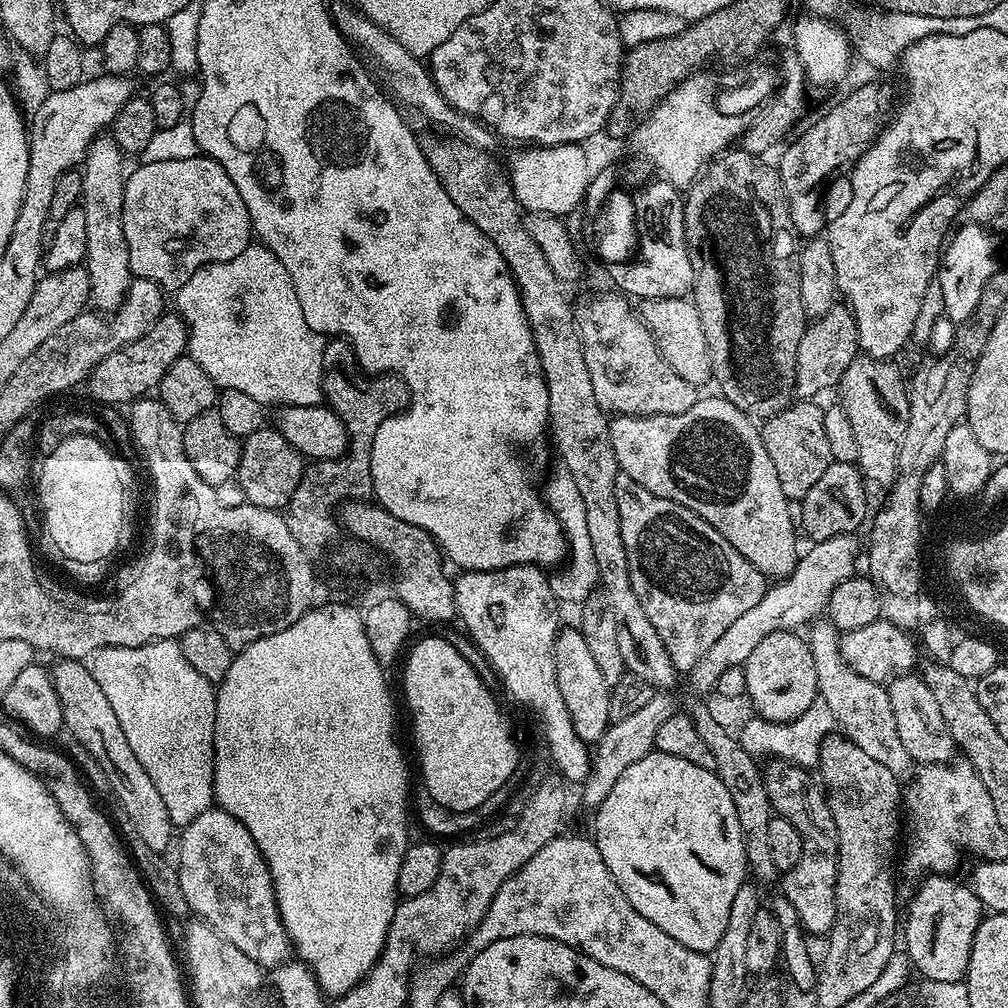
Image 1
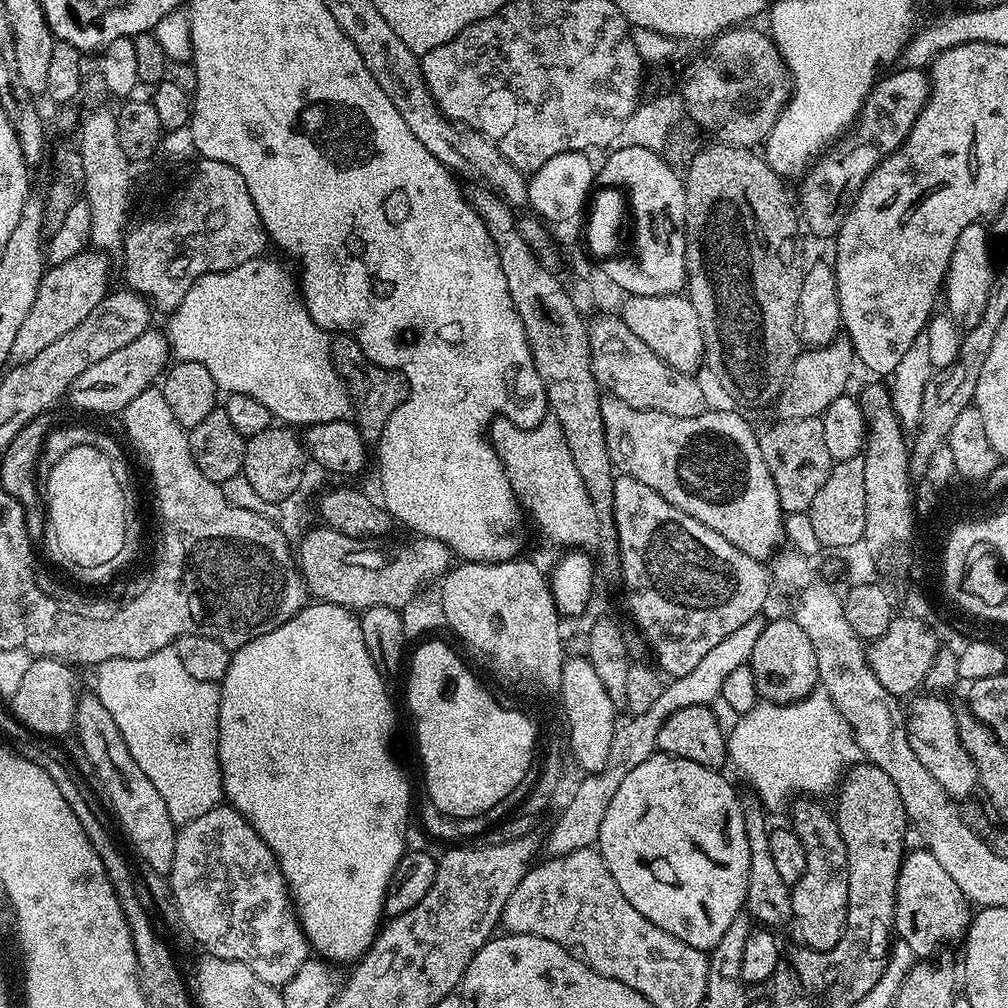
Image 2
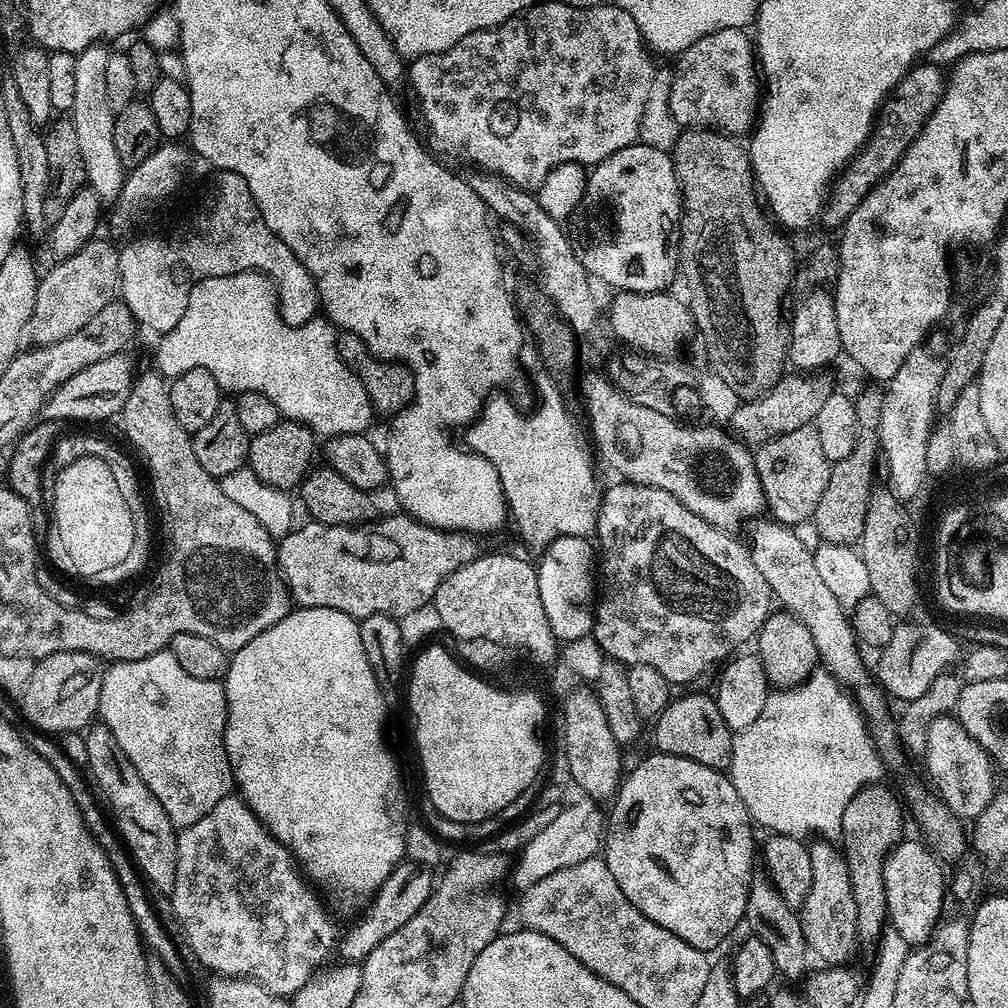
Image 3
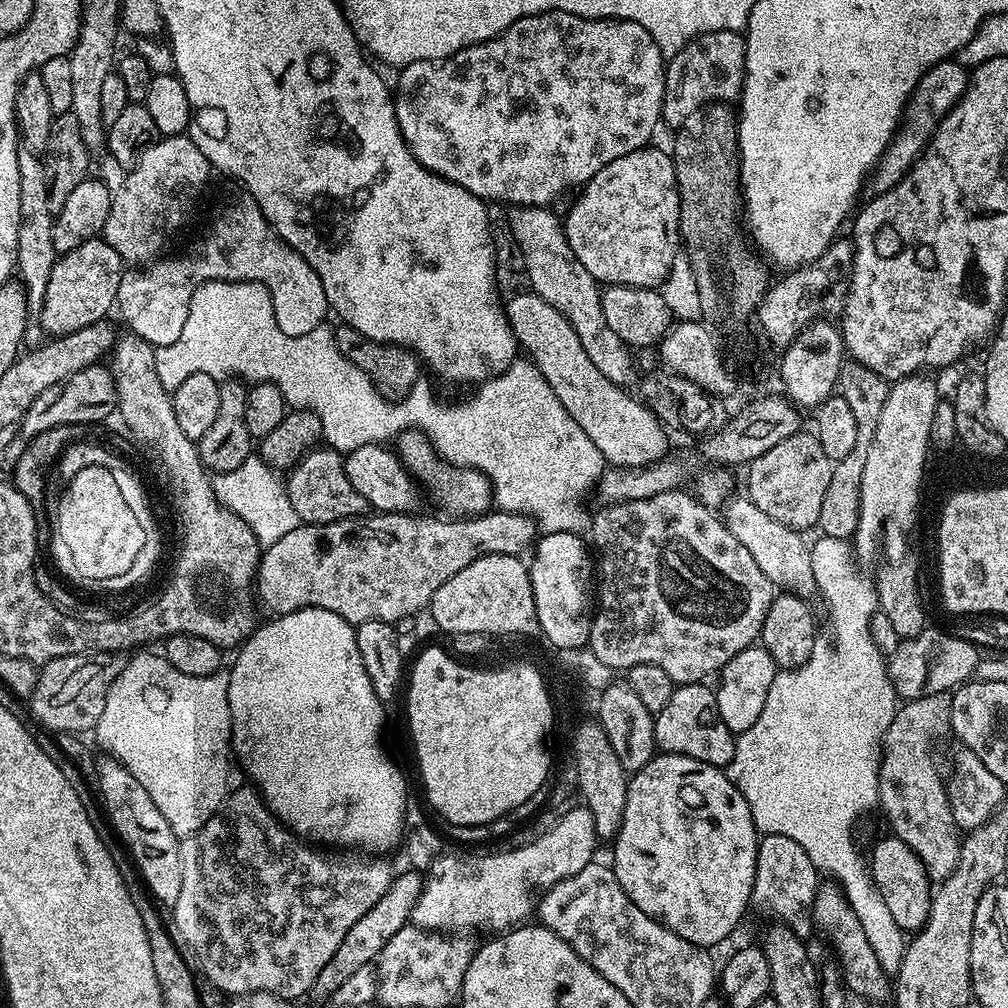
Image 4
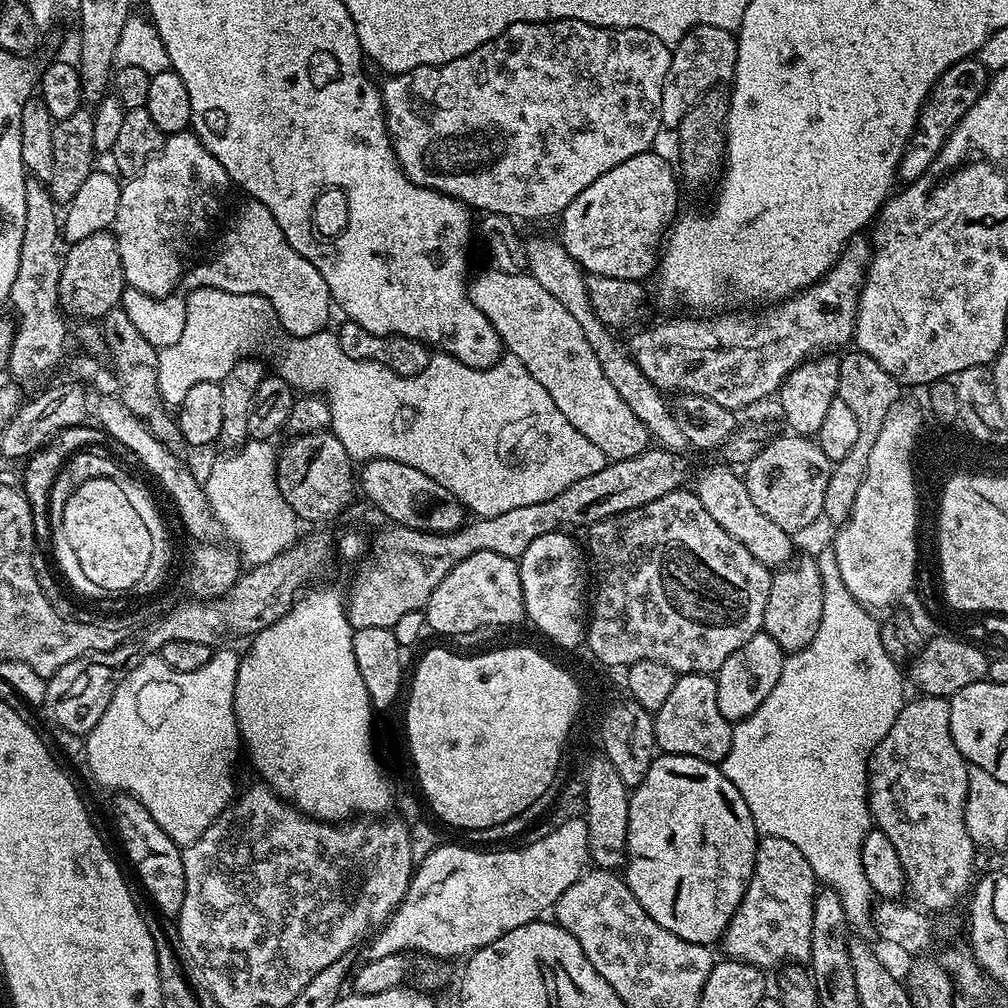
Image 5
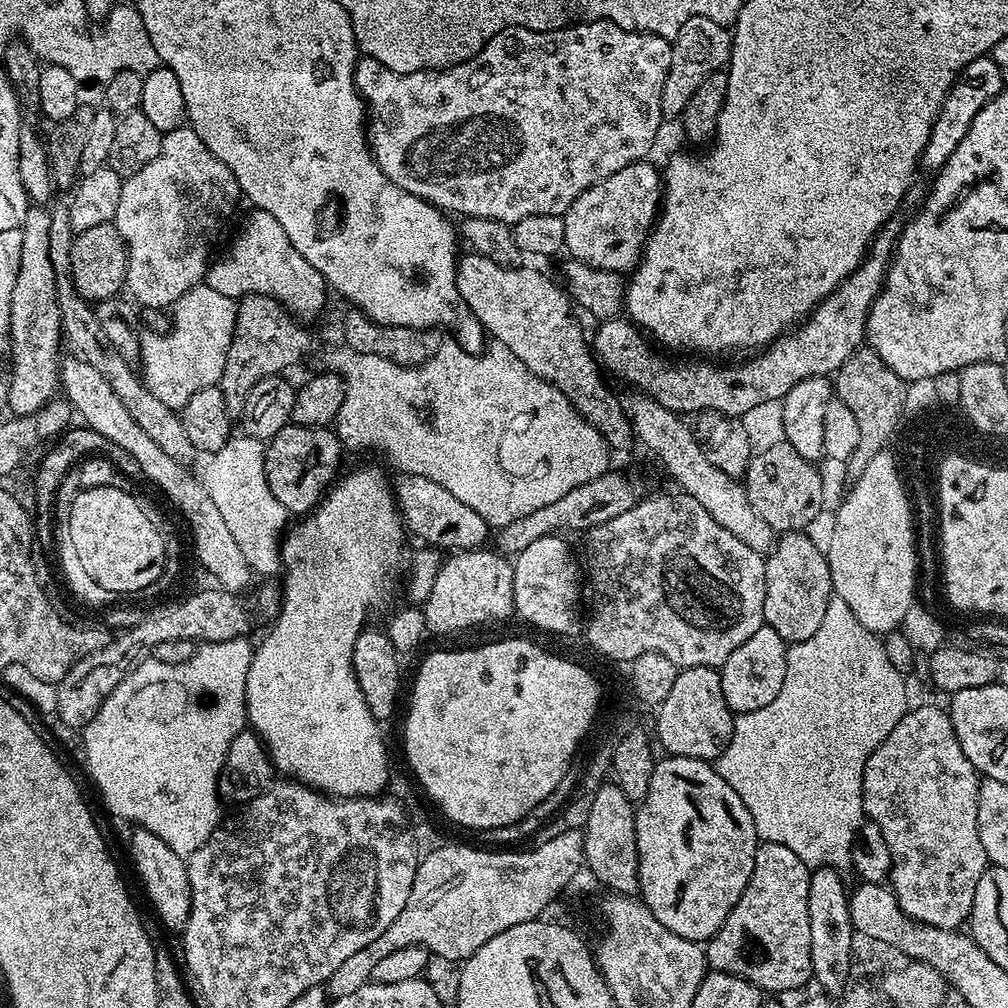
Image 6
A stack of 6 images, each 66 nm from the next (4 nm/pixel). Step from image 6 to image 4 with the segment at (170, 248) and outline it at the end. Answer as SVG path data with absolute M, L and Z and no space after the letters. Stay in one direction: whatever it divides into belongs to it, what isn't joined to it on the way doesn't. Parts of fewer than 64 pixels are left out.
M187 134L182 136L165 136L157 139L140 153L133 168L129 169L126 178L113 189L110 218L101 232L104 241L118 251L120 259L127 265L140 266L151 263L161 255L168 244L168 239L187 222L190 212L196 208L204 187L208 184L208 175L214 169L208 163L206 154L194 146Z

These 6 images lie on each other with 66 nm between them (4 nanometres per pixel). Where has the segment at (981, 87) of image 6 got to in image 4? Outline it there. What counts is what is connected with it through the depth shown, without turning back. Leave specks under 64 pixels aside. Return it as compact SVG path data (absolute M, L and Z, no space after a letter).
M949 58L930 66L926 74L918 82L918 86L912 92L908 104L904 107L904 117L900 120L895 136L888 144L882 158L872 169L867 181L866 188L872 196L881 196L886 190L890 190L914 166L914 162L924 152L925 147L932 135L936 132L946 114L962 97L970 83L970 72L967 67L959 63L956 58Z

